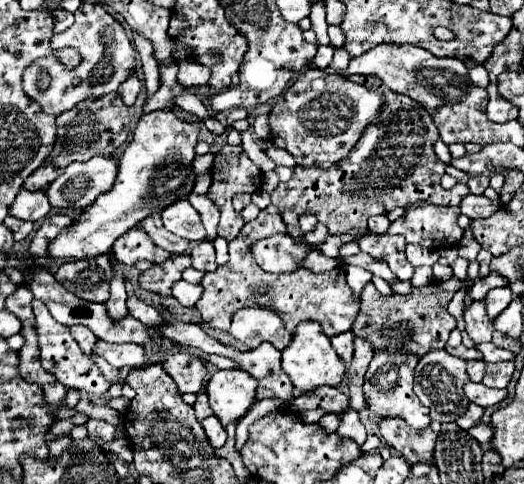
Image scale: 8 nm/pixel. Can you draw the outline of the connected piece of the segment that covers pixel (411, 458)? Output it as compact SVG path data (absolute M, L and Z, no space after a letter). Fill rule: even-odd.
M382 419L380 433L410 465L412 463L430 463L434 457L436 433L428 427L414 431L404 423L404 419Z

